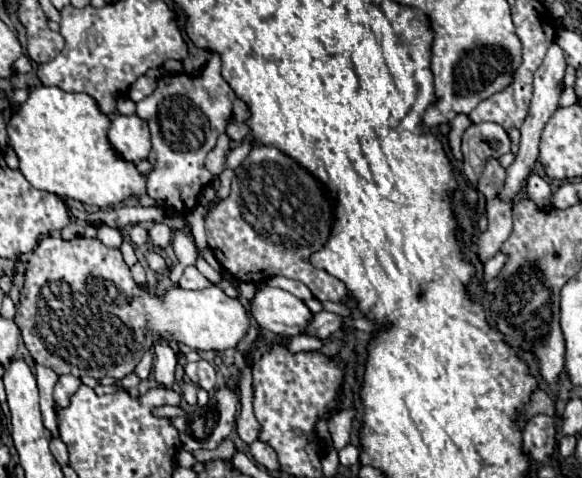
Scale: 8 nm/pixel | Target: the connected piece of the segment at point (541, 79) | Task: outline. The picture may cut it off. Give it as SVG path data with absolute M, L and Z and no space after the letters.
M553 43L547 51L547 57L543 59L543 65L537 69L535 73L535 91L533 91L533 101L531 101L531 107L529 107L529 115L523 123L523 127L519 129L521 133L521 139L519 139L519 151L517 151L517 157L515 161L507 167L507 177L505 177L505 185L503 189L499 191L497 197L501 197L503 201L513 201L515 195L523 189L523 183L527 179L527 175L533 171L533 165L539 157L539 139L541 139L541 131L545 127L545 123L549 121L549 117L553 115L553 109L557 109L557 101L559 101L559 95L561 95L561 81L563 81L563 75L565 75L565 57L563 57L563 51L557 43Z

